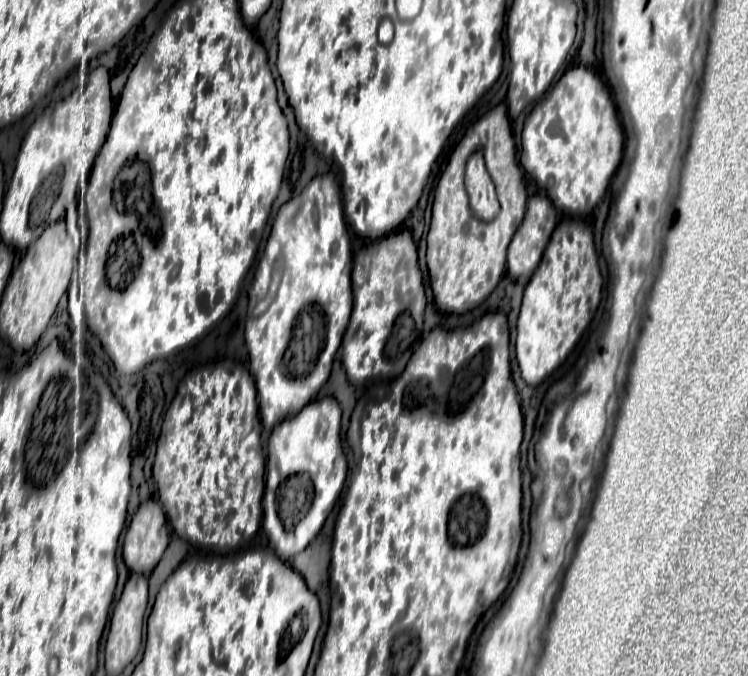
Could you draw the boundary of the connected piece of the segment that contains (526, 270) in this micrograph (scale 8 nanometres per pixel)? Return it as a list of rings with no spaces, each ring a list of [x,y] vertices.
[[[536,193],[528,199],[526,217],[508,249],[508,275],[514,281],[528,283],[528,279],[536,271],[536,265],[540,265],[542,261],[542,253],[556,223],[558,213],[544,195]]]

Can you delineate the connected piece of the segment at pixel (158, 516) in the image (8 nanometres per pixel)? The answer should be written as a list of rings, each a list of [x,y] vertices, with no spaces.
[[[152,499],[142,503],[124,537],[122,557],[130,571],[150,575],[168,547],[168,523],[162,507]]]

